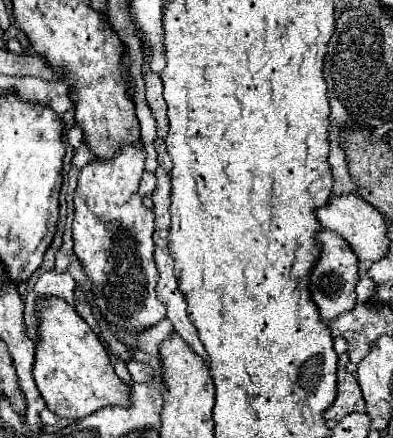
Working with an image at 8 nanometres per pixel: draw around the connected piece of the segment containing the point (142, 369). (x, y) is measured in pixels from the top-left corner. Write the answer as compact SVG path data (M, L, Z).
M131 360L131 362L127 362L127 368L133 382L145 382L145 378L149 378L149 366L145 366L141 362Z

